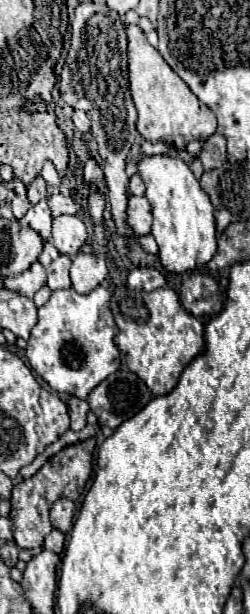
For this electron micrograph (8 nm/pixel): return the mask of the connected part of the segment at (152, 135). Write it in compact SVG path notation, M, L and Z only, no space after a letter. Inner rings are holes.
M128 24L126 26L128 36L128 82L130 82L130 94L134 100L134 106L138 110L138 132L150 140L150 142L170 142L176 148L182 148L190 140L208 138L216 132L216 116L206 108L192 92L186 88L184 80L180 76L174 76L170 72L170 66L166 60L162 60L160 52L148 44L144 32Z

